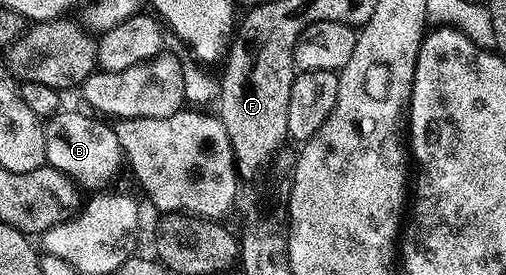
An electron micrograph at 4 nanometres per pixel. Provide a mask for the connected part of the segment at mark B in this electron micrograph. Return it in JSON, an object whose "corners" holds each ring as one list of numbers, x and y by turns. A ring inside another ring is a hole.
{"corners":[[64,108,43,123,44,160,47,165,72,179,77,187,85,191,88,189,88,192,100,192,107,187,104,185,111,180,116,165,124,162,124,150,118,144,115,129,107,121,88,114]]}

